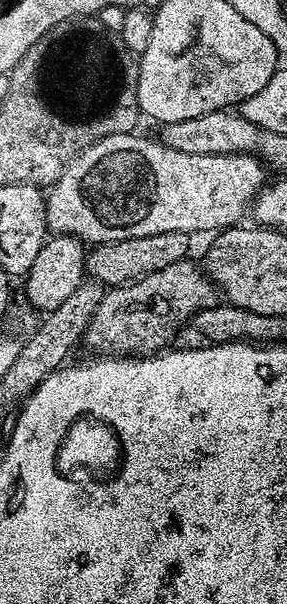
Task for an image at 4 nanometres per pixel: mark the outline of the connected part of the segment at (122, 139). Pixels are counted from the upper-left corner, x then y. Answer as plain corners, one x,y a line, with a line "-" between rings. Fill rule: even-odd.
140,133
112,134
106,138
99,139
91,144
81,154
65,165
65,171
59,176
59,180
53,183
45,199
45,225
54,235
79,238
85,244
100,244
103,242
118,242
119,240
135,240
143,236
159,236
163,232
179,232
196,236
200,230
213,230
220,232
236,227
246,217
247,211
252,207
253,200
260,190
266,185
266,167
260,158
252,154
192,154
191,152
175,152
175,148
167,148
160,140
153,142
149,138
140,138

